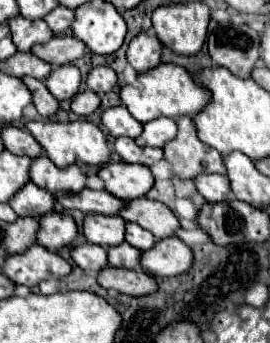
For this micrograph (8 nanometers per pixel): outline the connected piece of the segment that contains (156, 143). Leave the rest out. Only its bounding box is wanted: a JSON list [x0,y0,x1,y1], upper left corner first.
[136,119,178,147]

